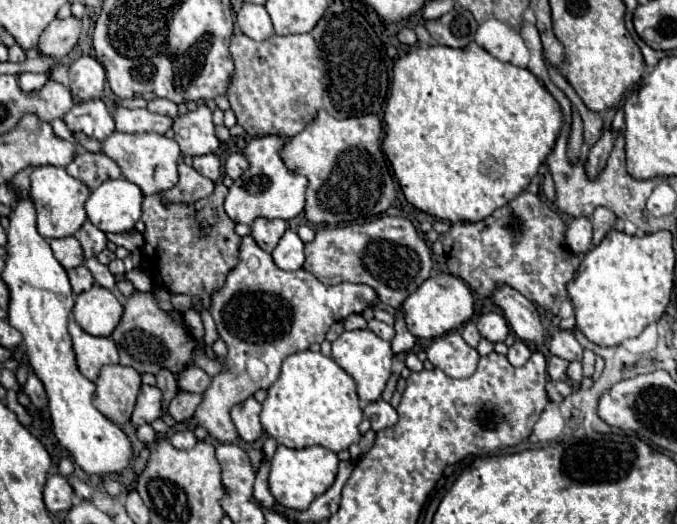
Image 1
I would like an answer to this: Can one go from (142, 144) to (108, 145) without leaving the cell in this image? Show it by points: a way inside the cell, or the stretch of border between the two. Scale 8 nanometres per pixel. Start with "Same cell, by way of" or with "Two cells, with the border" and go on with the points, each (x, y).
Same cell, by way of (125, 144)

